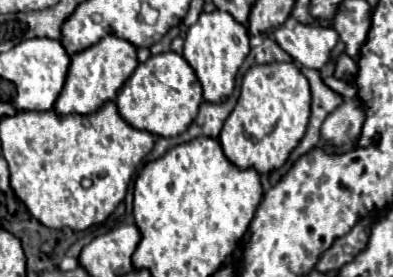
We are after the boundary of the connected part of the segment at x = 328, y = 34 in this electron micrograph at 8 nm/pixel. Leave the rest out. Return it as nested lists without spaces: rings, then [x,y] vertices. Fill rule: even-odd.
[[[297,23],[295,27],[281,25],[273,31],[273,39],[301,67],[321,69],[329,61],[339,35],[331,27],[311,27]]]

